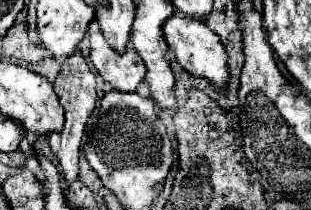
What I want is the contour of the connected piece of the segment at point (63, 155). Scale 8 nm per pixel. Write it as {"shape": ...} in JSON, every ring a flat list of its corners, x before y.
{"shape":[[81,51,73,53,71,57,67,57,63,61,63,69,57,75,57,79,53,81,53,91,57,93,59,103,65,109,65,125,63,125,61,133,51,133,49,145,51,145,53,155,59,159,63,177,67,179,67,183,73,183,77,179,77,173,79,173,79,151,81,151,81,145,83,145,85,125,87,125,91,113,95,111,95,105,97,105,95,75,91,73,91,69,89,69]]}

